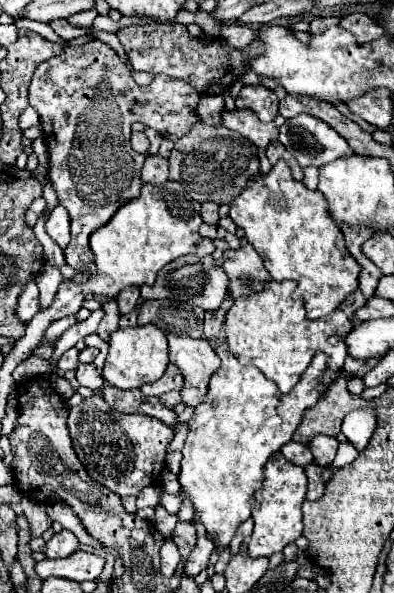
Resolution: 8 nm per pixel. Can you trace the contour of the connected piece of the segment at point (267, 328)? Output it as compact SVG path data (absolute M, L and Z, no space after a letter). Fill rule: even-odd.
M271 281L265 285L265 291L245 299L235 299L233 307L225 315L225 335L229 351L243 365L259 367L267 379L277 383L281 393L289 393L295 387L299 375L303 375L303 371L317 353L325 353L327 357L331 357L329 359L331 371L343 369L343 361L347 355L343 339L351 331L351 323L341 309L333 311L327 317L309 321L305 317L303 303L291 297L293 289L295 281L283 281L283 283ZM329 337L337 337L339 341L331 345Z

